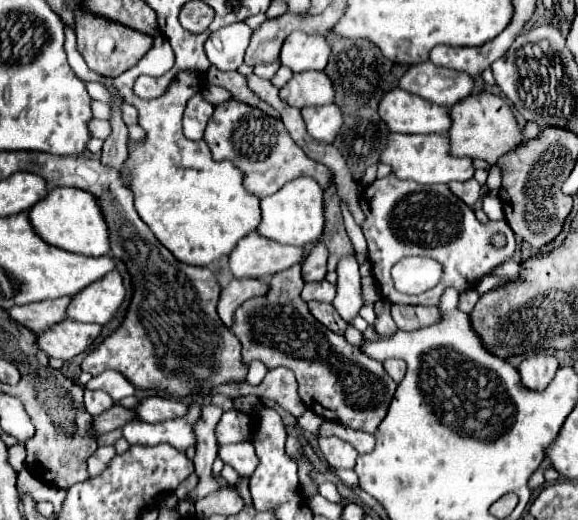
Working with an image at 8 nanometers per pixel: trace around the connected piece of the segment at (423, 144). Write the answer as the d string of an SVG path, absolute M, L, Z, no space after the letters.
M390 134L388 144L380 154L380 162L392 166L392 172L398 178L414 180L420 184L448 184L452 180L460 180L460 182L470 180L474 176L472 160L454 158L448 150L450 150L450 140L448 136L442 134Z

